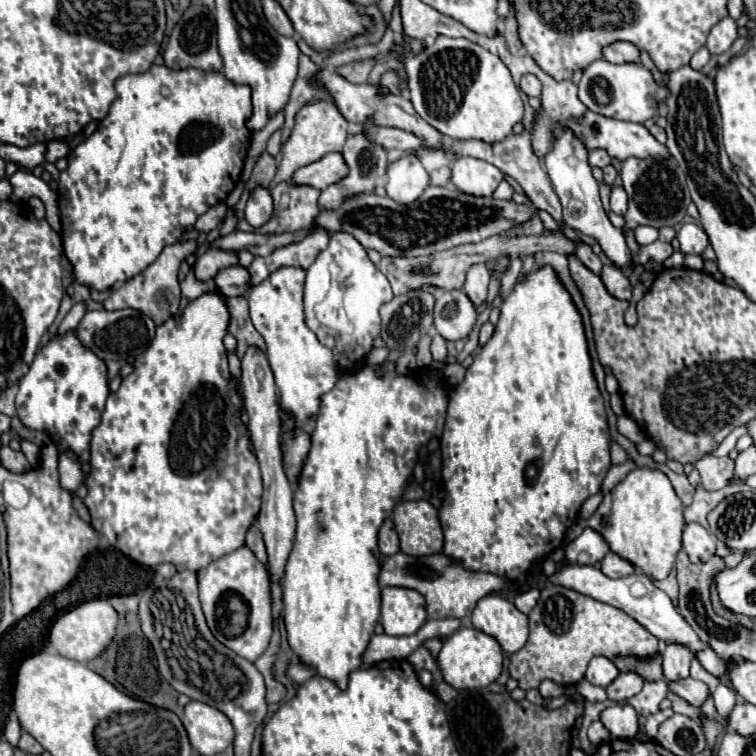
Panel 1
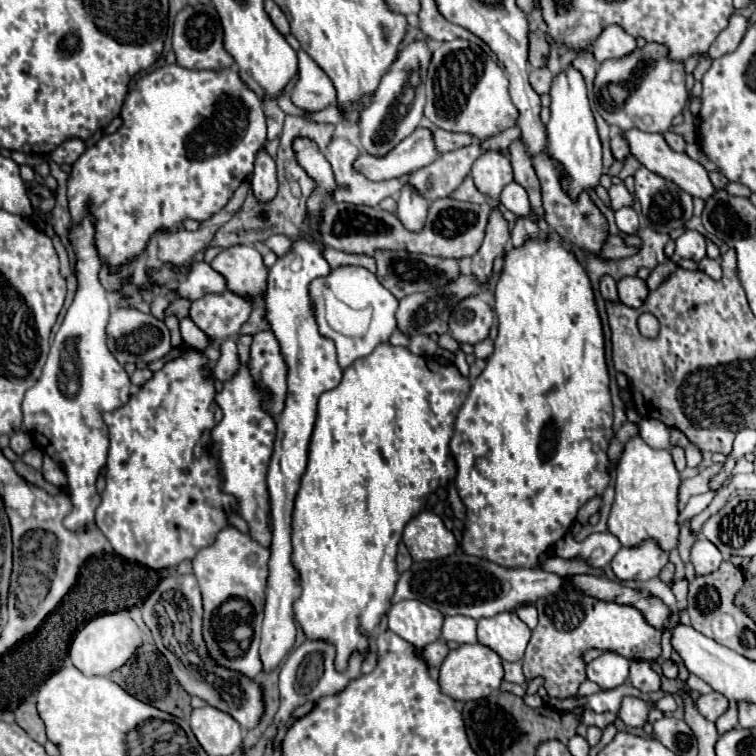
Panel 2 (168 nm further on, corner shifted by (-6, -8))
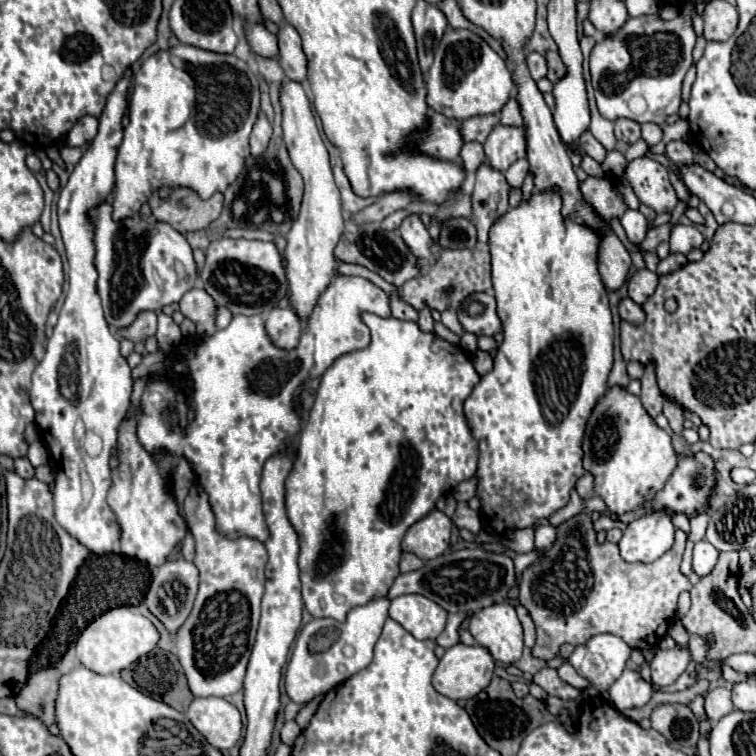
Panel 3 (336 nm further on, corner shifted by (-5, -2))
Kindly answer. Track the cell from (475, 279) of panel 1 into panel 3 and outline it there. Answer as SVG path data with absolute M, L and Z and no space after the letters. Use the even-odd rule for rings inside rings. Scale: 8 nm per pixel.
M486 162L480 164L472 194L472 210L478 218L478 242L488 242L490 226L510 208L508 190L510 186L500 170L494 170Z

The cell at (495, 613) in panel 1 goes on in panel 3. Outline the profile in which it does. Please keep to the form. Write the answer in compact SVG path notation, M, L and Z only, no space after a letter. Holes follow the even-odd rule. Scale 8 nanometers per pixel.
M510 602L492 604L470 616L468 624L474 640L484 646L494 660L514 664L522 656L522 626Z

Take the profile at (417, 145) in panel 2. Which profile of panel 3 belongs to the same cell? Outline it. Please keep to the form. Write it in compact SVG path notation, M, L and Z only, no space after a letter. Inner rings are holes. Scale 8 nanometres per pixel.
M432 110L432 134L424 138L424 150L428 150L428 154L436 154L436 158L458 160L460 148L464 146L460 128L460 120L446 118L444 114Z

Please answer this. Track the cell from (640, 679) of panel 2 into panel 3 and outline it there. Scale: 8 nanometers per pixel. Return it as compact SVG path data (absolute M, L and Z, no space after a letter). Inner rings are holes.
M654 646L654 652L658 654L654 654L650 666L652 666L652 682L658 688L674 684L692 660L688 646L676 646L672 650L662 650L660 646Z

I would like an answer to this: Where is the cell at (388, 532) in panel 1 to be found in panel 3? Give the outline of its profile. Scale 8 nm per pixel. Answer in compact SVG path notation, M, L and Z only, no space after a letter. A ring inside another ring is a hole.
M404 552L402 554L402 560L400 560L400 572L412 572L412 570L418 570L424 566L424 560L418 558L416 554L408 554Z

